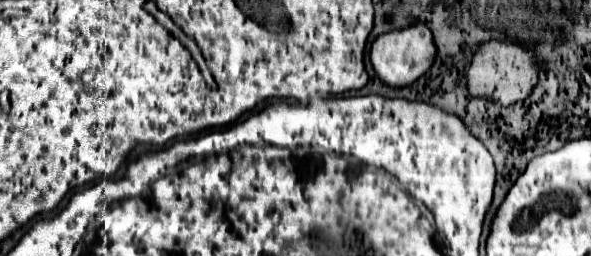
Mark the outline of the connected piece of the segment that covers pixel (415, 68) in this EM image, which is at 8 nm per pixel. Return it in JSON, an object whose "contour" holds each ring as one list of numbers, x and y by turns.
{"contour":[[418,21,410,27,398,29,398,31,388,31,382,33,374,39,372,49,370,49,370,57,372,57,372,65,378,73,378,77,392,87,404,87,410,85,412,81,416,81,418,77,422,77,436,61,436,47,434,47,434,37,432,31,426,23]]}

